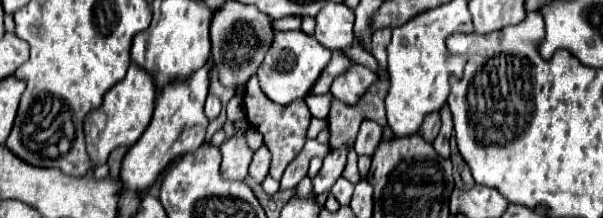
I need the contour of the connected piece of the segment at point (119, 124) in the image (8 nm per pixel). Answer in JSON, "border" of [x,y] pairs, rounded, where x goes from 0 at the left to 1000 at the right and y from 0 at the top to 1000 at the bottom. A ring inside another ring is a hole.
{"border":[[[217,294],[211,349],[194,376],[181,422],[174,422],[171,468],[161,505],[148,514],[141,541],[141,661],[151,734],[151,771],[161,771],[177,743],[177,716],[197,670],[221,670],[237,596],[244,587],[257,477],[257,385],[254,358],[237,330],[227,294]],[[161,633],[161,661],[158,661]]]}

